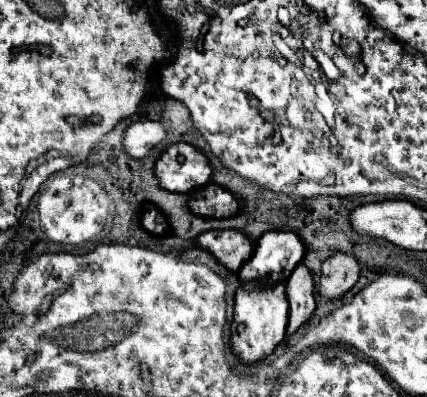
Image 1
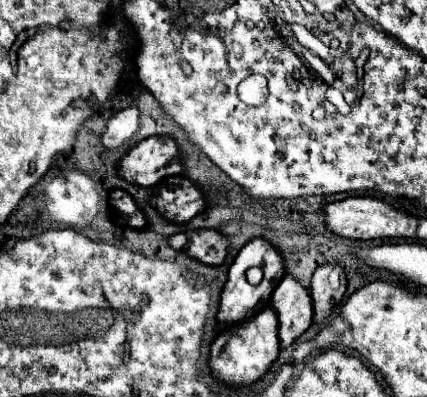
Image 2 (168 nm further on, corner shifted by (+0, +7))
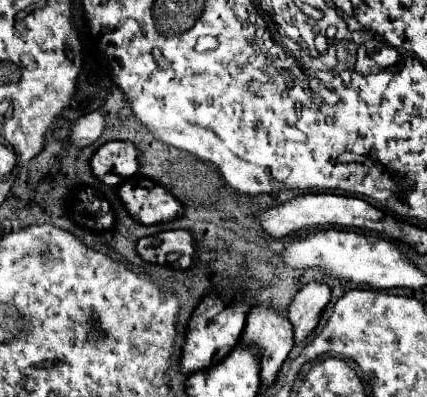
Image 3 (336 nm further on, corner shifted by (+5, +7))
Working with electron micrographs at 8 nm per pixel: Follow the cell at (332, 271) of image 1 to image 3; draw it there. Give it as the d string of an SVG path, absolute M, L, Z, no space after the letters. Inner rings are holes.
M309 282L305 288L301 288L295 294L293 302L287 308L287 318L293 326L295 344L301 344L315 330L329 298L331 290L327 284L321 282Z

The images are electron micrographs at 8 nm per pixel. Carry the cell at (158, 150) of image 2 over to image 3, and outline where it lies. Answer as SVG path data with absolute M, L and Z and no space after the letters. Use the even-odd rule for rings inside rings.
M107 142L89 160L91 172L107 186L119 186L139 170L139 152L131 142Z

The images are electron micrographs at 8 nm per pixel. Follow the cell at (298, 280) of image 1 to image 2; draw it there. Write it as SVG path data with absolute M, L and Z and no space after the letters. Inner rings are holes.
M286 274L278 284L270 306L278 314L278 338L282 348L290 346L312 324L314 308L310 292L292 274Z

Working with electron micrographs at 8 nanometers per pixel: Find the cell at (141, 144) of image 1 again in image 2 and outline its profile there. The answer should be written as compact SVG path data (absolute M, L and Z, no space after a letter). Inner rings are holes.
M134 106L120 110L108 120L108 128L102 136L102 144L108 148L120 148L128 140L132 140L132 136L138 130L140 130L140 110Z

